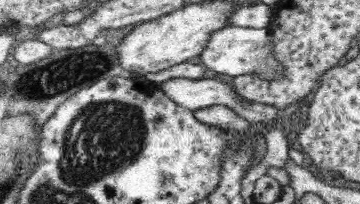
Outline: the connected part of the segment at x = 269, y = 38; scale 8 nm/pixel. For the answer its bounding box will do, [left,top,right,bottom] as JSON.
[200,26,287,81]

